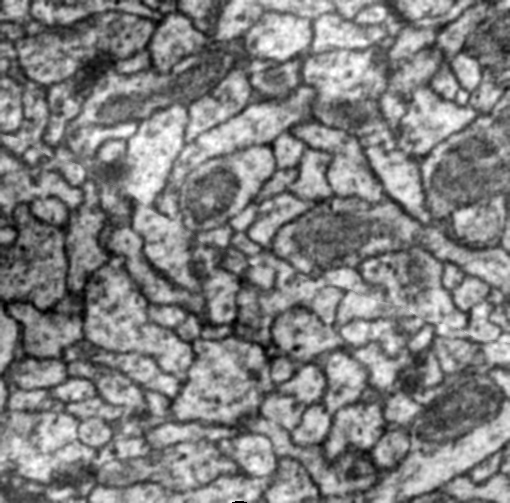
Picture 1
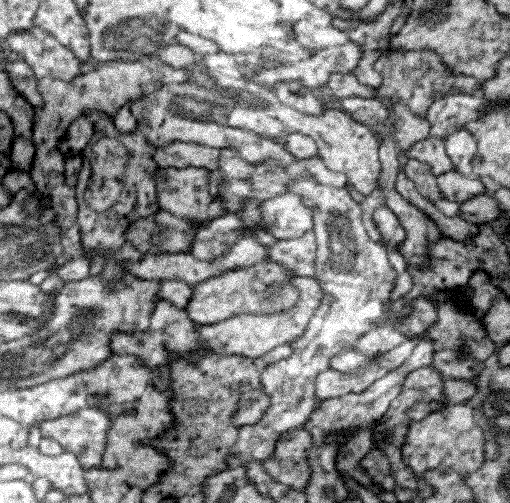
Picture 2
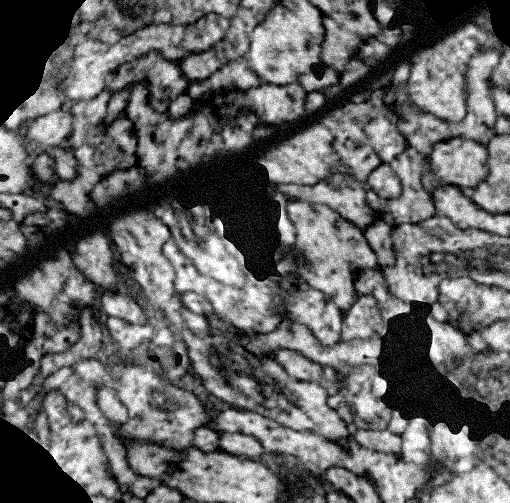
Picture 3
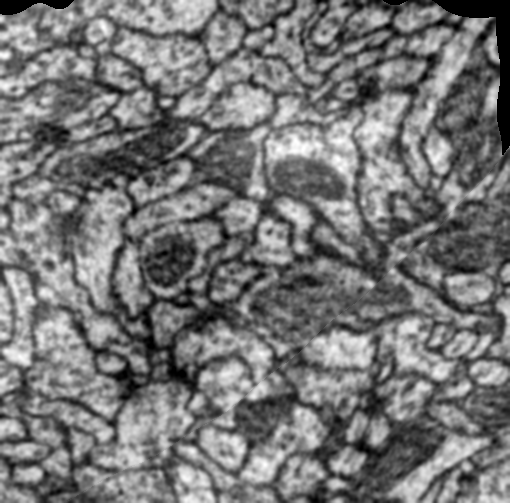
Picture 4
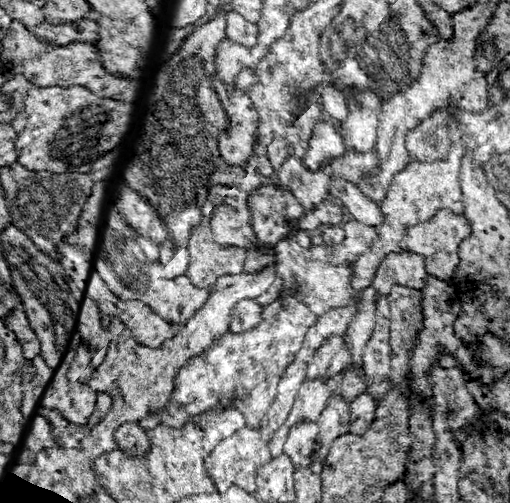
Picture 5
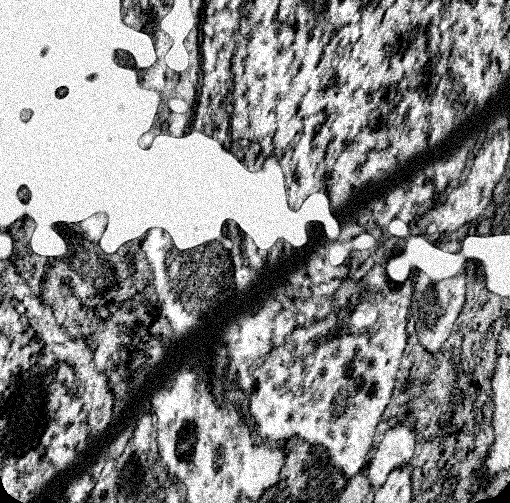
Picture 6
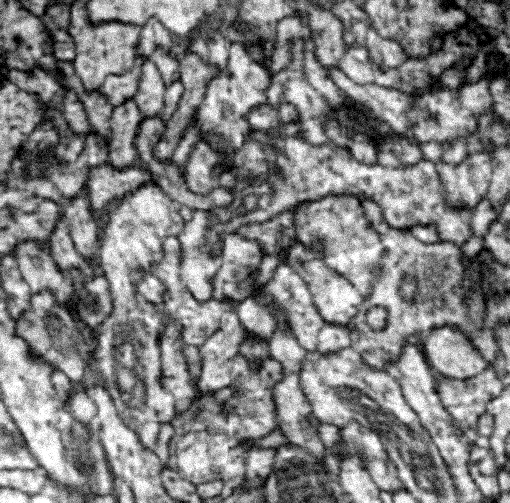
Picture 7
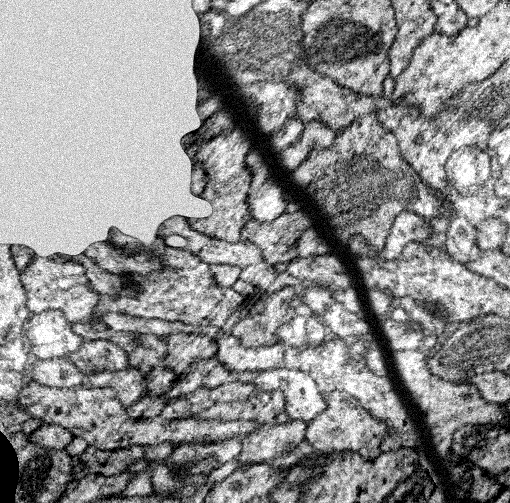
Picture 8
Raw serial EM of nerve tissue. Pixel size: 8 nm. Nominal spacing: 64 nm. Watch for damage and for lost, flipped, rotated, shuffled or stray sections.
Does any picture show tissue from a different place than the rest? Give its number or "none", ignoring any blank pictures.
6

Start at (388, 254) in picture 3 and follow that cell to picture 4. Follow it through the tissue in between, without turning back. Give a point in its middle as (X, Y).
(239, 215)

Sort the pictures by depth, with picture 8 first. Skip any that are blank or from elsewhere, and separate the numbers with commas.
8, 5, 4, 1, 2, 7, 3

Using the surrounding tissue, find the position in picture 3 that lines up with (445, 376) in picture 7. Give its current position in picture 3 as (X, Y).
(468, 182)

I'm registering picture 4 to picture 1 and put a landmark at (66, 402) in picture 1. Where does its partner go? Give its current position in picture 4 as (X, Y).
(0, 439)

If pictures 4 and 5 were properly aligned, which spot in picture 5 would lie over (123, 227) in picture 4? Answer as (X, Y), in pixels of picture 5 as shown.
(107, 310)

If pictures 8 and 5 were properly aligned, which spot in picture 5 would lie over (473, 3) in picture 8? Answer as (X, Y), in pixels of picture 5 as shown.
(69, 8)

